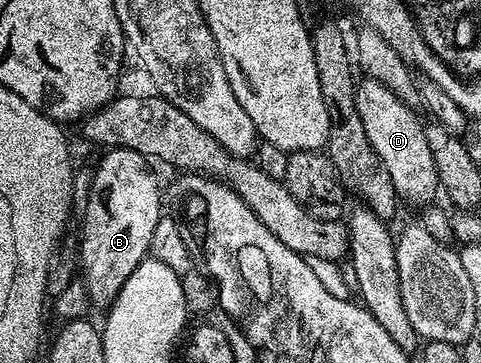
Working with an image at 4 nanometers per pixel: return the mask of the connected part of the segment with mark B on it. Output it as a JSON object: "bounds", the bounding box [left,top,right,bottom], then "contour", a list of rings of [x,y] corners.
{"bounds":[81,147,164,305],"contour":[[[116,147],[105,152],[106,156],[98,163],[94,171],[94,180],[90,183],[90,200],[86,203],[86,216],[82,219],[82,275],[81,282],[88,289],[91,304],[109,305],[124,289],[124,281],[132,277],[143,259],[151,254],[154,246],[154,231],[158,222],[164,218],[162,211],[162,191],[158,188],[158,179],[150,172],[151,164],[139,151],[130,151],[127,147]]]}

